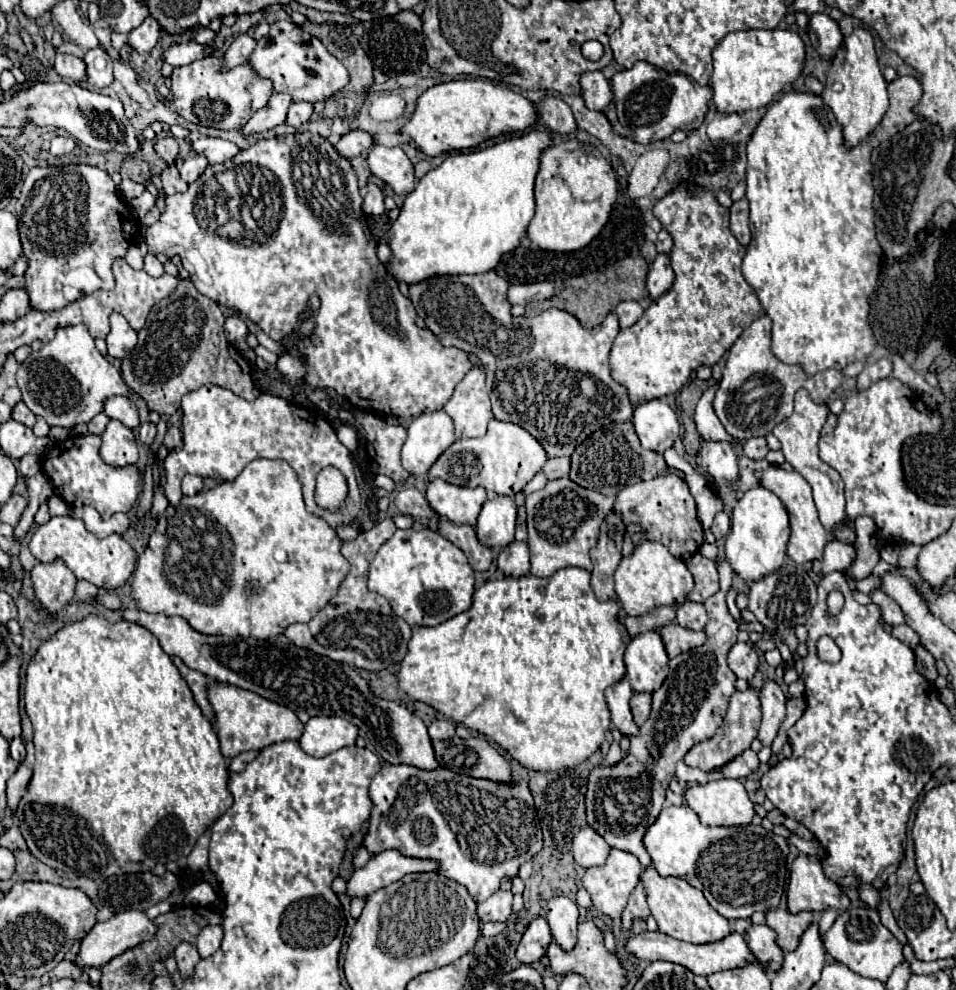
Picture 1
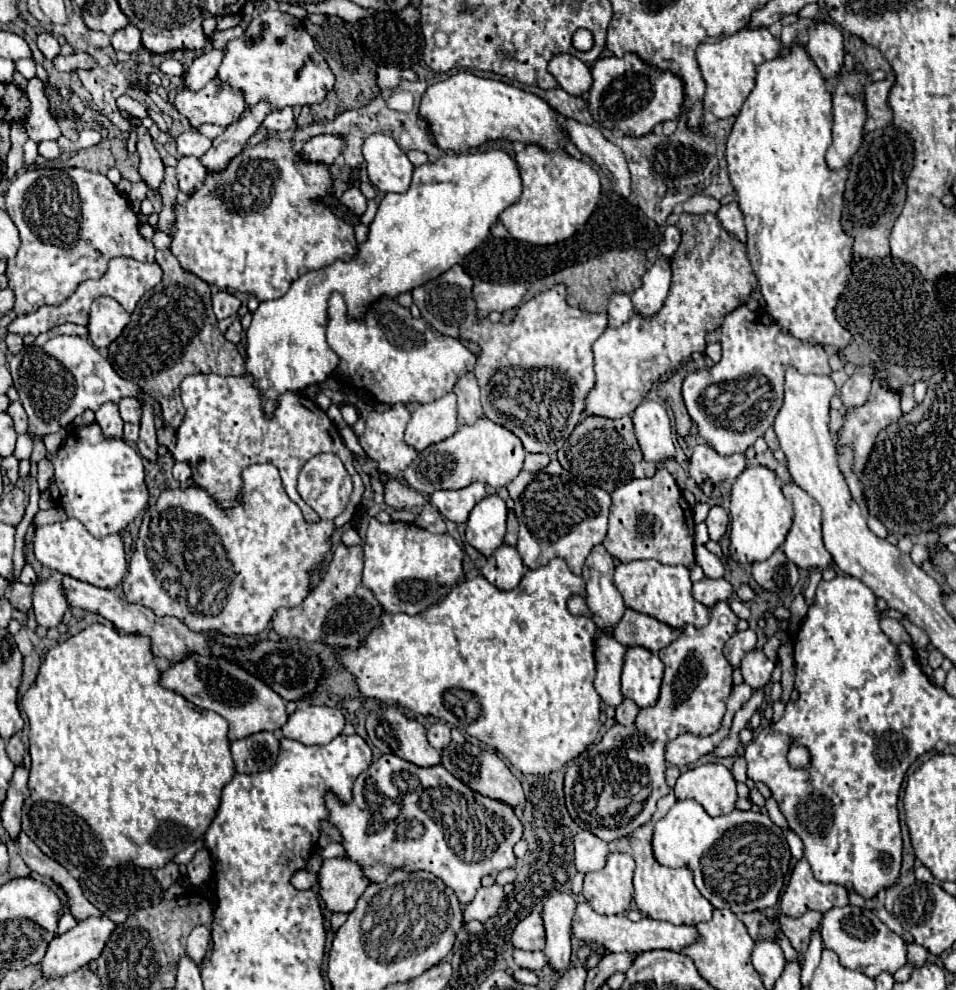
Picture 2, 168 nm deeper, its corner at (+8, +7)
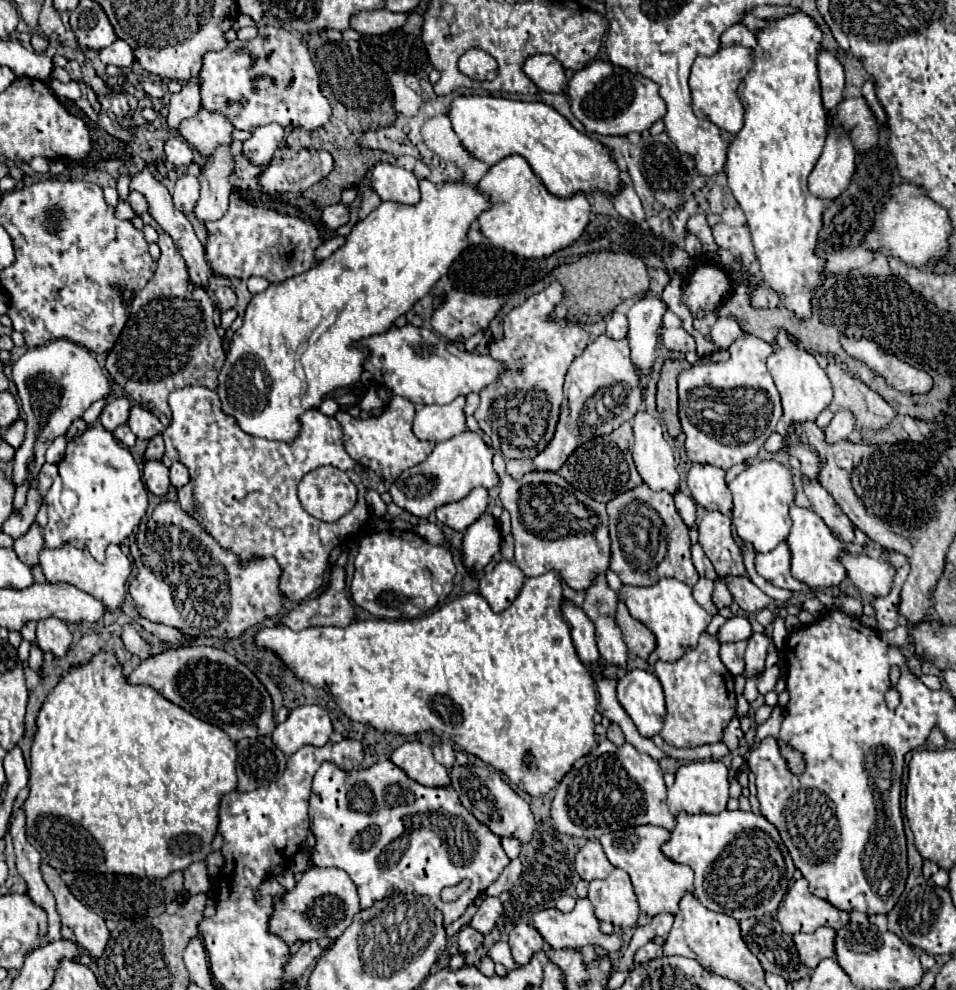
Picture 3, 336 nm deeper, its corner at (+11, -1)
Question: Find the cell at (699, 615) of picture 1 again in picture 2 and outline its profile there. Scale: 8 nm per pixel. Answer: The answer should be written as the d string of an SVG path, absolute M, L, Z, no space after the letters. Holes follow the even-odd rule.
M711 578L695 582L693 590L691 590L693 598L709 608L719 600L727 600L731 596L731 592L733 592L733 588L727 580L711 580Z

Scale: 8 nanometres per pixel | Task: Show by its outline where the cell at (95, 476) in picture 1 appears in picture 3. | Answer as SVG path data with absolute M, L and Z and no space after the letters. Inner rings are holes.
M88 428L80 438L68 442L64 458L58 462L58 476L44 496L48 524L44 528L44 548L72 544L88 550L100 564L110 544L122 544L148 508L148 494L140 470L128 452L104 428Z

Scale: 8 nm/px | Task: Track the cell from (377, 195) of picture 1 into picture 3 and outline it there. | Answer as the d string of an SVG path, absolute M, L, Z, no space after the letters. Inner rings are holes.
M334 204L334 206L326 206L322 210L322 224L328 230L336 230L338 226L348 222L348 208L342 204Z

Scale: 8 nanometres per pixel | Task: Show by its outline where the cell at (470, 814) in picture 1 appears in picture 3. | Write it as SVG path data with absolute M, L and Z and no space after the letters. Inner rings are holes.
M384 760L384 762L376 762L372 764L370 768L360 768L360 770L352 770L352 772L344 772L340 768L336 768L334 764L322 764L314 776L314 782L312 782L312 794L310 794L310 810L308 810L308 816L310 816L310 832L314 834L316 838L316 844L312 848L312 856L310 856L310 866L336 866L336 868L342 868L348 872L348 876L352 878L352 882L356 884L358 888L358 896L360 896L360 908L370 908L376 900L386 900L394 894L416 894L416 896L428 896L428 900L432 900L432 904L436 904L436 908L440 908L440 912L444 914L444 926L450 926L454 920L458 920L464 910L474 902L474 898L478 898L492 882L498 880L498 876L502 874L502 870L508 866L510 858L506 856L506 852L502 850L502 844L500 844L500 838L496 834L492 834L486 826L482 826L458 800L456 796L456 790L454 788L428 788L428 786L422 786L414 780L410 780L406 776L406 772L402 772L396 764L392 764L390 760ZM460 880L470 880L470 888L454 902L446 904L442 902L440 898L440 892L442 888L446 886L456 886Z

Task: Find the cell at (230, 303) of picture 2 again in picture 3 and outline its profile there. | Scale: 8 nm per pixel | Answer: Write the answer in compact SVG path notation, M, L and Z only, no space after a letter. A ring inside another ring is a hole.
M220 286L220 288L216 288L214 294L216 294L216 300L220 304L220 310L228 310L228 308L234 308L236 306L236 294L234 294L232 288Z

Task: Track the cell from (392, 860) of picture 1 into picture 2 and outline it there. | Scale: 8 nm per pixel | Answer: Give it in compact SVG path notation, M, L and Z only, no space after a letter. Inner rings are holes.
M347 858L325 860L319 870L319 896L331 912L351 912L369 884L359 864Z

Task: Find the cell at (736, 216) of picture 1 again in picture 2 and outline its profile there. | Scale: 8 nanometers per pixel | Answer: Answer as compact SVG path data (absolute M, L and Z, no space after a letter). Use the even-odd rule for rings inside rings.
M729 202L729 204L721 206L717 212L717 218L719 218L721 226L727 232L731 232L733 238L745 242L745 224L743 224L743 214L741 214L737 202Z

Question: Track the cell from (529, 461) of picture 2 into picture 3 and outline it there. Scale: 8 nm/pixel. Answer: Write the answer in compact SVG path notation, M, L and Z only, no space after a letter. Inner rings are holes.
M510 460L506 464L506 472L514 478L514 480L520 480L528 470L532 470L532 462L530 460Z

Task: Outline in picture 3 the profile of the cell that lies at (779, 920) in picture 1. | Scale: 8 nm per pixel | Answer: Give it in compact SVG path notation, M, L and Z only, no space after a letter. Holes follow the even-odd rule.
M818 928L812 934L796 934L794 936L798 954L810 972L820 964L820 960L836 958L834 938L836 938L836 930L832 930L832 928Z

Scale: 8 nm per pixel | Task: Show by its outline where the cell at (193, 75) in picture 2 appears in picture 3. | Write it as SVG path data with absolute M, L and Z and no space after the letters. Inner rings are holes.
M186 82L180 94L172 94L168 104L166 124L170 130L178 130L180 122L196 116L200 110L200 86L196 82Z

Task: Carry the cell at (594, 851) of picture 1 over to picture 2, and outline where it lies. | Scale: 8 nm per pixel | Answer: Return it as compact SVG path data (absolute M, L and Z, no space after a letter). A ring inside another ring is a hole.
M579 830L575 840L575 866L579 872L593 872L605 866L605 858L609 854L609 844L599 840L595 834L587 830Z

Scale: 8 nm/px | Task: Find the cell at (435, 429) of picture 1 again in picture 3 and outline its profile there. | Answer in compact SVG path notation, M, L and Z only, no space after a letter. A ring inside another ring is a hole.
M458 396L450 404L426 404L416 412L414 418L414 434L420 440L444 442L460 432L466 430L466 416L464 416L466 398Z

